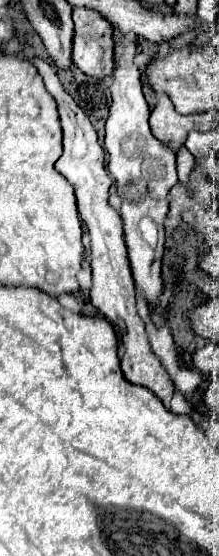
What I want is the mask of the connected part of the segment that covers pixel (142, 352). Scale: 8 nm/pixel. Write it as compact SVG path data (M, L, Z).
M31 57L31 63L37 67L39 75L43 77L43 85L49 91L49 95L55 99L57 111L59 111L65 151L57 159L55 168L59 169L67 177L67 181L71 181L71 185L75 187L79 215L85 221L87 231L91 235L91 257L93 257L91 259L91 269L93 269L91 303L121 333L121 341L125 347L125 353L121 357L121 371L123 371L125 379L135 385L143 385L143 387L151 389L169 407L175 387L173 387L163 363L153 355L149 341L147 341L143 321L137 313L135 285L133 285L129 257L127 257L127 245L125 245L125 237L123 237L123 223L121 223L119 213L111 207L111 203L107 199L109 197L107 191L109 191L113 179L103 169L103 147L99 147L99 143L97 143L97 131L93 129L87 115L79 109L79 105L71 99L71 95L65 93L55 69L39 57Z

